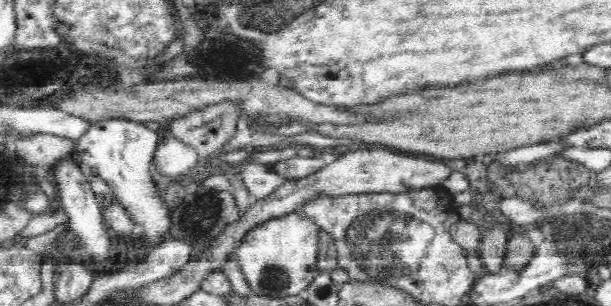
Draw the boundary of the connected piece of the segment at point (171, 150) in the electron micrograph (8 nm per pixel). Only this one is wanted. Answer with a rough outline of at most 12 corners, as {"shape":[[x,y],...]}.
{"shape":[[172,136],[157,145],[156,172],[186,177],[198,163],[196,150]]}

